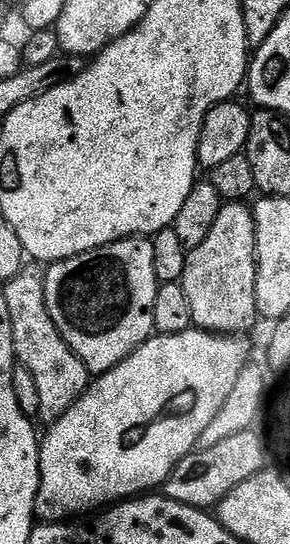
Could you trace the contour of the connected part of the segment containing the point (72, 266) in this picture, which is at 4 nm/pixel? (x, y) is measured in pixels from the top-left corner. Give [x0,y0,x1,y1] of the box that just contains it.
[45,236,159,374]

